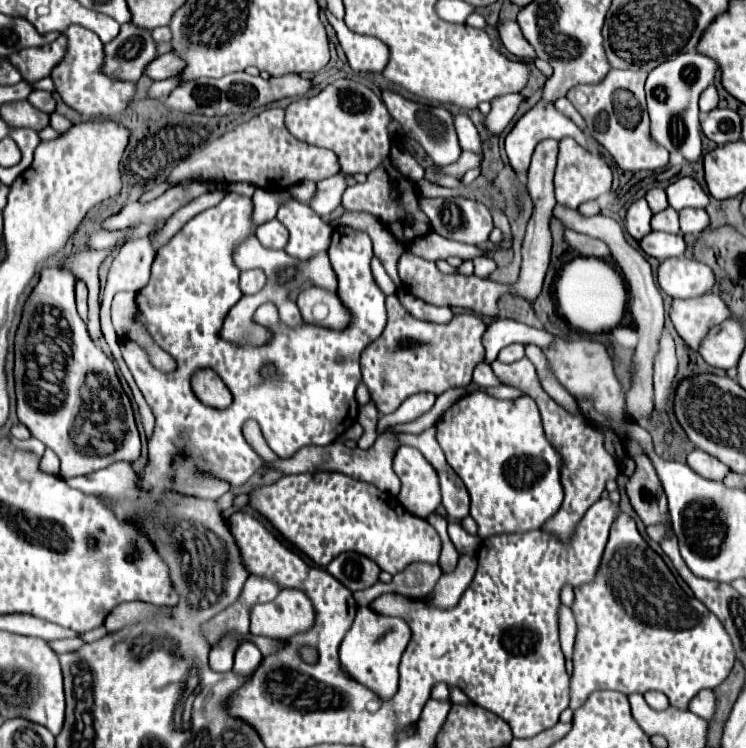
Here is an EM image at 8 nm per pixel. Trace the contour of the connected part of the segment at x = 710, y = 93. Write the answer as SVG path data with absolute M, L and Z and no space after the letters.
M712 84L712 86L708 86L704 92L702 92L702 96L700 96L700 114L702 116L706 116L710 110L714 110L718 106L718 90L716 90L716 86Z

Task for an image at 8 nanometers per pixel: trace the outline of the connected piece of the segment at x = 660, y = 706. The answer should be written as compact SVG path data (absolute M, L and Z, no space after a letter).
M646 692L646 694L644 694L644 698L646 698L648 706L650 706L650 708L654 708L654 710L658 710L658 712L670 706L670 702L668 702L666 694L662 694L662 692Z

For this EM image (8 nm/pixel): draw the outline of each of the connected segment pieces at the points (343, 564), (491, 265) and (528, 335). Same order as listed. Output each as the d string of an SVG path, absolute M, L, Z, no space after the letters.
M344 552L344 554L336 556L326 566L326 570L352 592L374 586L382 572L374 560L370 560L368 556L358 554L358 552Z
M480 256L480 258L472 258L472 262L474 262L474 274L480 278L486 278L496 270L496 262L490 258Z
M494 318L488 324L488 330L484 334L484 348L486 348L486 364L492 364L498 352L514 342L520 344L536 344L540 348L546 348L552 342L552 336L546 330L538 330L532 326L526 326L516 320L508 318Z

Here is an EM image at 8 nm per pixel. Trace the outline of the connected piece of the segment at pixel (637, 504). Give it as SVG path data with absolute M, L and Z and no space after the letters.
M638 456L636 472L630 476L626 484L626 492L630 496L632 508L640 516L644 524L664 524L670 526L668 518L668 498L664 496L664 488L652 462L648 456Z

